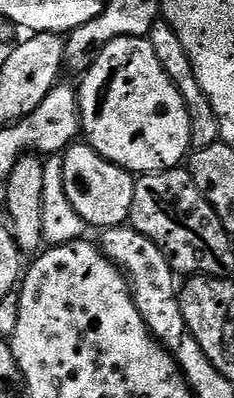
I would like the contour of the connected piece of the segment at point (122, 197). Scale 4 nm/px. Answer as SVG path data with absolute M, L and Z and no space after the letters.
M72 143L62 154L63 178L65 179L65 195L69 195L69 203L73 203L73 211L81 215L88 227L96 230L111 229L115 225L128 224L133 207L133 191L136 178L128 171L109 163L91 145Z

